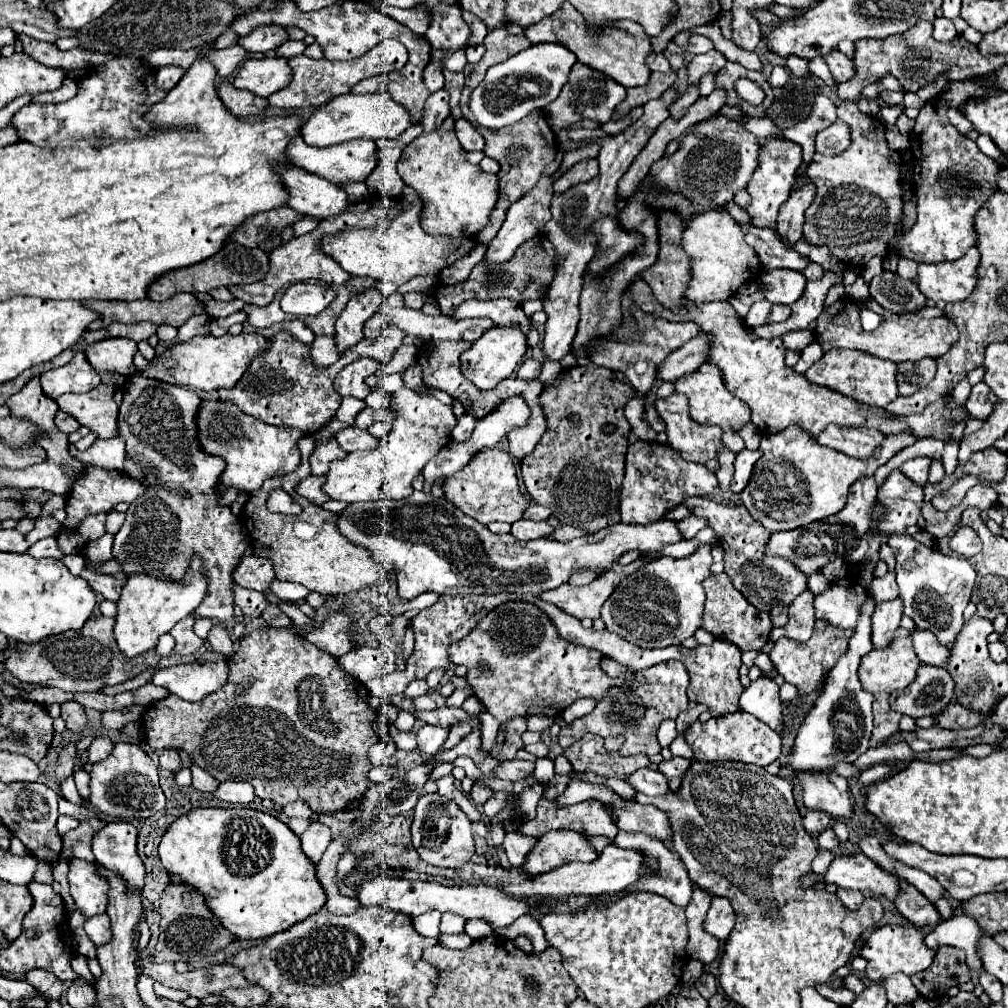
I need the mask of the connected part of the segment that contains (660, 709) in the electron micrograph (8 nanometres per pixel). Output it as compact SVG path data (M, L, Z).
M601 659L601 669L609 677L617 677L621 681L629 681L625 687L609 687L609 691L597 701L597 709L593 709L589 715L575 719L573 723L561 723L561 733L559 733L559 745L567 749L575 741L579 741L587 733L597 733L601 737L617 737L623 735L625 743L619 747L621 755L635 755L635 753L645 753L645 755L655 755L661 751L661 745L657 741L657 729L663 719L677 719L681 711L687 709L689 699L685 695L687 685L689 685L689 673L683 663L679 661L667 661L649 667L647 671L633 673L627 667L615 663L613 659Z

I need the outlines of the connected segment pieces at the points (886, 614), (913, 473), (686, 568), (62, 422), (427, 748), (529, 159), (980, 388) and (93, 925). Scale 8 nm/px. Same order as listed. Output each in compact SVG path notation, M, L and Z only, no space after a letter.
M901 599L877 603L875 613L871 615L871 641L875 649L887 649L893 643L893 635L899 629L903 617L903 603Z
M915 457L905 461L899 469L903 469L903 473L913 479L919 485L927 483L927 475L929 475L929 467L931 467L931 459L929 457Z
M703 545L685 559L653 559L643 569L627 575L627 579L619 583L617 591L603 605L601 619L605 621L607 631L617 633L629 643L635 643L645 649L681 645L699 629L705 603L703 581L711 575L711 565L711 547Z
M57 411L57 415L55 415L55 425L57 425L57 429L59 431L63 431L63 433L73 433L73 431L77 431L81 425L69 415L69 413L63 413L63 411Z
M425 725L417 731L417 749L425 755L435 755L439 751L439 747L443 745L443 741L447 739L449 731L443 727L433 727L433 725Z
M533 111L531 115L527 115L527 119L521 119L519 123L515 123L511 127L497 129L497 131L485 129L485 127L479 127L479 125L475 125L475 127L485 139L485 151L483 153L487 157L499 159L499 163L501 163L501 171L499 171L499 179L501 179L499 205L491 213L491 223L487 223L487 227L477 235L477 241L481 241L483 245L489 245L495 239L499 227L503 225L503 219L507 215L507 207L511 203L515 203L517 199L521 199L529 189L533 189L535 181L539 181L539 175L545 169L545 165L555 159L557 143L555 143L555 133L547 125L543 111Z
M985 381L973 385L971 395L967 399L967 411L971 411L971 415L975 419L987 419L993 411L993 403L989 401L989 387Z
M99 913L99 915L93 915L85 921L85 931L87 935L91 937L91 941L95 945L103 945L111 939L111 925L109 925L109 915L105 913Z

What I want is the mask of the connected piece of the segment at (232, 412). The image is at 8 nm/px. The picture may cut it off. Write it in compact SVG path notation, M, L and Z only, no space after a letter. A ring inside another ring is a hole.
M203 401L197 423L199 423L199 443L203 443L203 451L221 455L227 463L221 475L223 487L235 487L253 493L263 485L263 481L287 475L289 471L295 471L295 467L299 465L301 453L297 443L303 437L303 431L295 427L283 429L263 423L259 419L243 415L233 403L223 401Z

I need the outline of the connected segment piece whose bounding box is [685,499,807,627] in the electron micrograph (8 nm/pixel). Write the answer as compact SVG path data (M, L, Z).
M687 499L685 505L691 507L695 515L703 515L717 531L719 545L725 549L725 573L731 575L733 583L739 591L743 591L747 601L761 611L769 611L775 627L785 625L791 601L807 589L807 577L795 571L795 567L791 567L785 559L767 559L767 555L763 555L763 547L771 533L759 521L751 519L747 507L743 505L727 505L707 499Z

